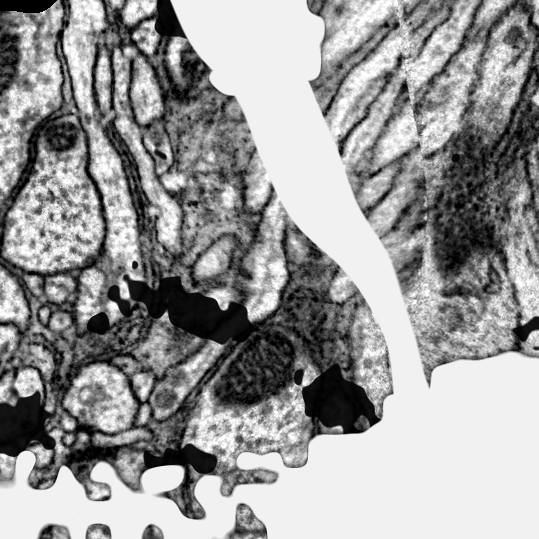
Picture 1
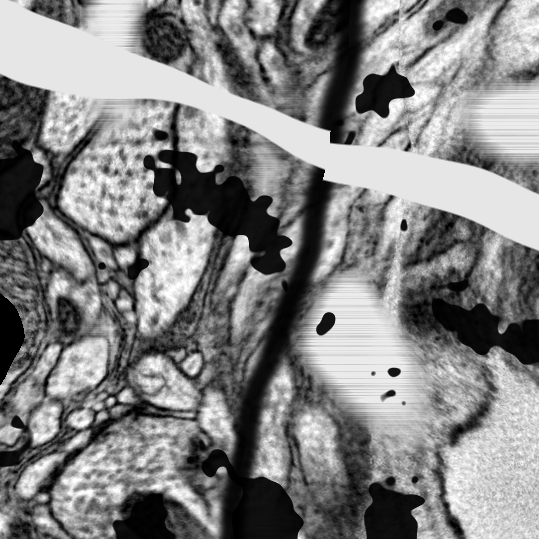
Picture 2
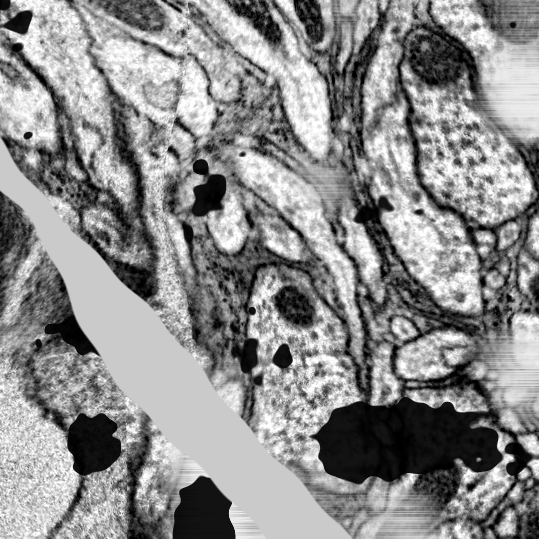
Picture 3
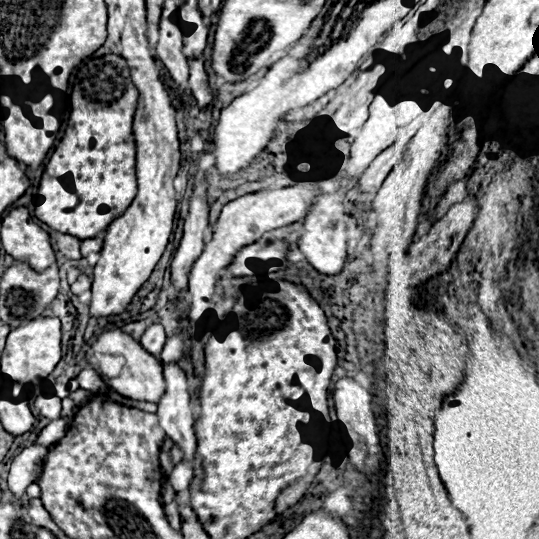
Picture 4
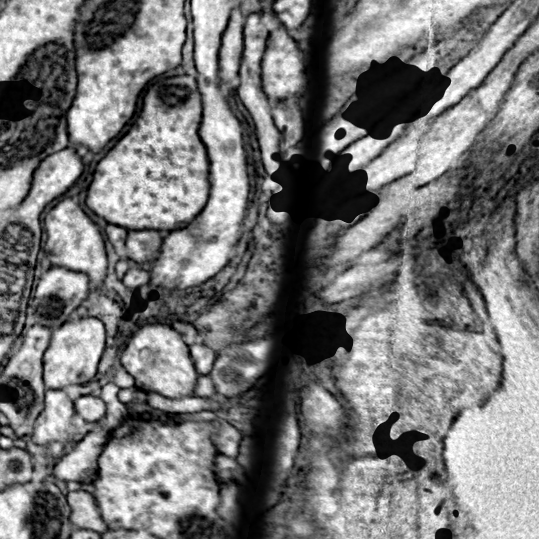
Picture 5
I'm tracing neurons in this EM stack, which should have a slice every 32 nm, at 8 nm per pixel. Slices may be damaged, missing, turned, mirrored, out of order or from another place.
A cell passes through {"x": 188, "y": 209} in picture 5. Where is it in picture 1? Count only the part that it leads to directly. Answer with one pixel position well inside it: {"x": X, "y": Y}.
{"x": 56, "y": 224}

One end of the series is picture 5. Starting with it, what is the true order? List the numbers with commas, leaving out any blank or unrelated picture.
5, 1, 2, 4, 3

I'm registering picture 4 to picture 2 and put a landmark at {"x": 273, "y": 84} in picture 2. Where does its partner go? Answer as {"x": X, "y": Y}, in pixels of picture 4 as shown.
{"x": 199, "y": 106}

